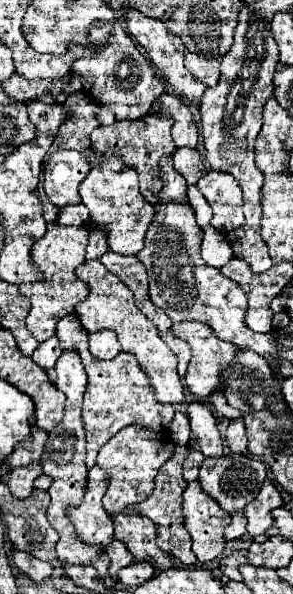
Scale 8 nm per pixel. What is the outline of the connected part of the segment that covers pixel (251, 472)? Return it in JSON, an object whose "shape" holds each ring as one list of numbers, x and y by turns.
{"shape":[[223,455,221,459,217,457,205,459,199,471,199,483,203,491,207,491,207,495,217,499,217,503,227,513,241,511,247,503,251,503,257,497,259,487,263,485,265,477,267,477,265,463,261,463,259,459,253,459,251,455]]}

